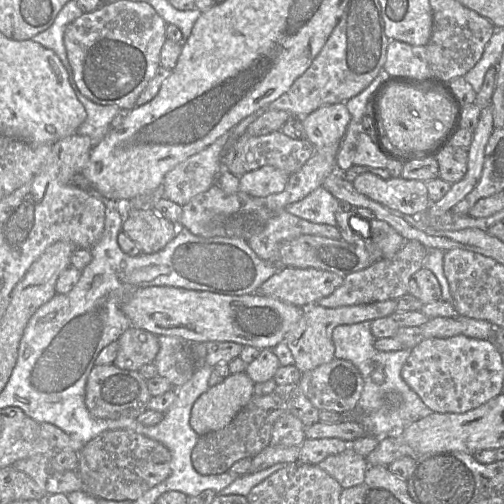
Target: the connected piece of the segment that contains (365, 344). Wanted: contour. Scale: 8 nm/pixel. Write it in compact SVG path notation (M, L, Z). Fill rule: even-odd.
M371 321L339 325L334 328L332 339L335 346L335 358L350 361L362 376L363 390L357 404L357 411L352 413L352 417L362 425L366 435L382 437L397 434L414 421L432 413L401 375L402 367L411 349L378 351L374 346L376 338L371 332ZM390 390L399 391L403 397L403 402L398 408L386 405L385 393Z

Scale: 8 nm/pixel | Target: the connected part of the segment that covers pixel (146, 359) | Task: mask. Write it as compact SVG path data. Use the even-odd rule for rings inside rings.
M130 327L117 340L118 352L114 366L131 371L139 371L146 364L153 363L158 351L158 336L149 331Z

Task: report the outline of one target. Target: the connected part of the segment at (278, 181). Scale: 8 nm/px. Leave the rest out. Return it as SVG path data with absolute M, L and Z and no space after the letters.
M263 166L240 176L239 190L255 197L266 197L282 192L289 174L273 166Z

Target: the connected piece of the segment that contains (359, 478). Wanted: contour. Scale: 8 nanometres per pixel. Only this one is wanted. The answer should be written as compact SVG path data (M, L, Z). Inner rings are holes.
M349 447L342 453L328 456L317 466L333 477L343 489L346 489L364 481L369 465L365 457Z

